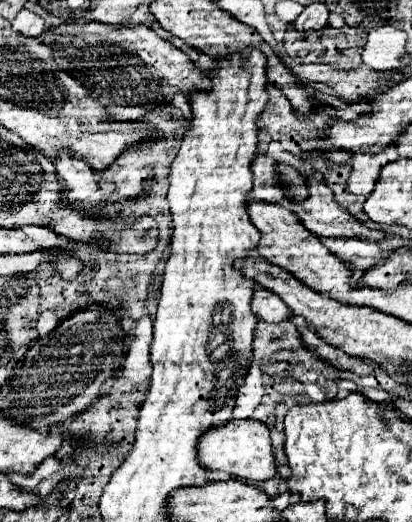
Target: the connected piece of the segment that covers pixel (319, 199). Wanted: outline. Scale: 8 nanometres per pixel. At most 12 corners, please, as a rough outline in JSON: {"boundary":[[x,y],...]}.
{"boundary":[[334,192],[308,194],[294,204],[302,224],[330,238],[380,242],[382,230],[370,230],[348,214]]}

